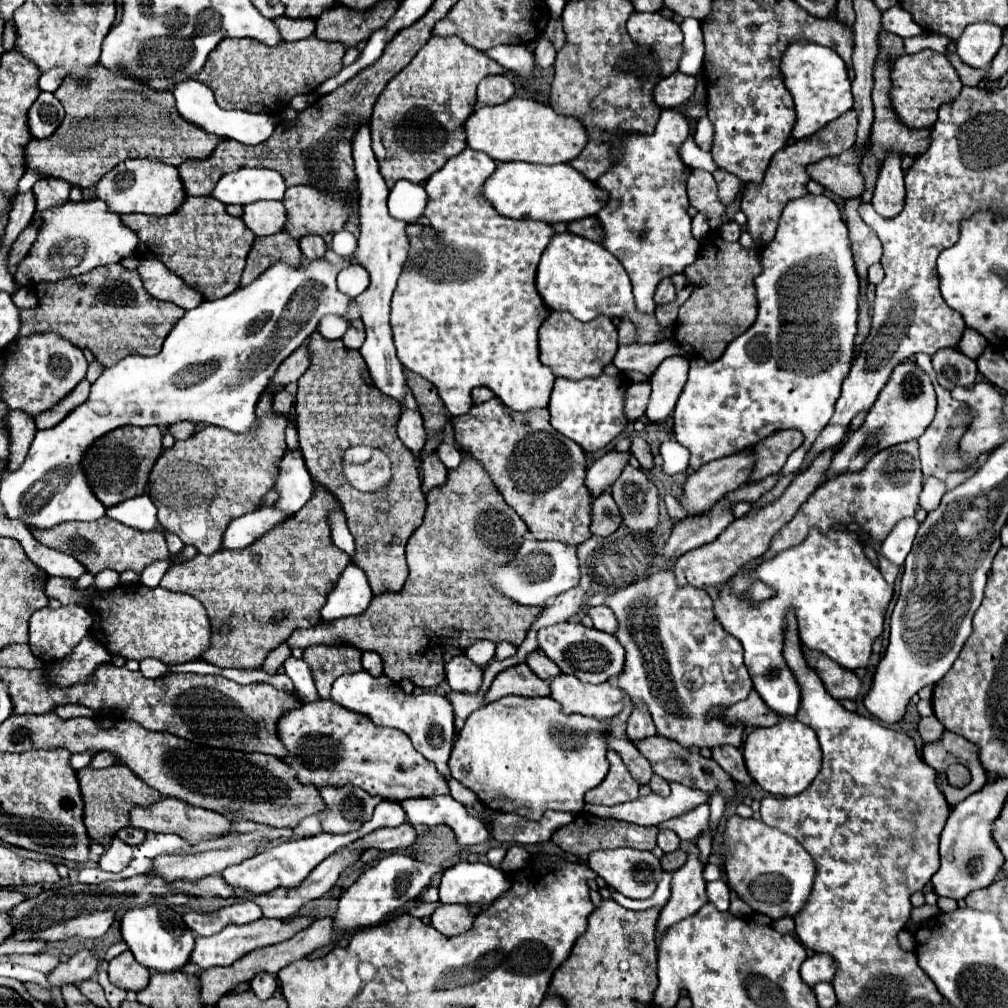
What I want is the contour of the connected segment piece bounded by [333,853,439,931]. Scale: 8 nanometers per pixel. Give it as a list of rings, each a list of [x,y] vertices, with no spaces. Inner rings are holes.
[[[391,853],[383,857],[377,865],[369,867],[339,899],[339,909],[335,913],[337,927],[341,931],[351,927],[363,927],[363,925],[377,925],[393,911],[399,911],[409,899],[415,899],[431,881],[433,875],[439,871],[437,865],[419,863],[409,855]]]

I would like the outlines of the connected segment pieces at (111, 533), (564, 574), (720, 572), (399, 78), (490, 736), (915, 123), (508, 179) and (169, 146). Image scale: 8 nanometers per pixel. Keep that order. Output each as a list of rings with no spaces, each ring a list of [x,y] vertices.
[[[101,517],[89,523],[69,521],[69,523],[61,523],[47,531],[33,529],[33,537],[51,549],[57,549],[61,553],[75,557],[93,575],[103,569],[113,569],[117,573],[131,569],[135,573],[143,573],[143,569],[149,567],[151,563],[169,559],[169,549],[167,549],[163,533],[157,533],[157,531],[143,533],[143,531],[125,527],[123,523],[113,521],[109,517]]]
[[[527,535],[509,563],[483,559],[479,573],[485,575],[489,585],[493,585],[493,589],[507,599],[513,599],[521,605],[547,609],[547,605],[557,595],[569,591],[579,583],[579,561],[575,555],[575,547],[559,541],[535,541],[531,535]]]
[[[829,449],[825,451],[823,455],[819,455],[811,467],[807,467],[803,473],[799,473],[793,483],[785,489],[785,493],[775,499],[771,505],[767,507],[761,507],[761,509],[755,509],[753,513],[749,511],[745,517],[741,519],[735,519],[715,541],[699,547],[699,549],[693,549],[685,555],[681,555],[677,559],[677,563],[673,563],[673,573],[675,573],[675,579],[677,579],[677,585],[679,587],[695,587],[695,589],[707,589],[707,587],[719,587],[723,585],[727,579],[731,579],[745,563],[751,563],[755,561],[757,557],[761,557],[767,547],[769,547],[769,541],[773,539],[773,535],[793,519],[793,515],[797,513],[797,509],[807,501],[807,497],[813,493],[815,487],[819,487],[821,483],[821,475],[827,471],[829,467],[829,461],[833,457],[835,449]]]
[[[431,37],[427,45],[413,57],[413,61],[399,71],[379,95],[373,107],[373,153],[379,163],[379,171],[389,189],[393,189],[397,179],[409,179],[413,183],[423,183],[435,171],[439,171],[447,159],[459,155],[467,143],[463,133],[465,119],[473,113],[475,87],[487,75],[507,73],[493,59],[487,59],[481,51],[463,43],[459,37]]]
[[[503,697],[483,705],[467,717],[455,739],[449,769],[453,779],[469,787],[491,811],[515,813],[527,819],[541,819],[547,809],[581,813],[585,805],[585,793],[601,785],[609,771],[609,761],[605,757],[607,745],[603,739],[605,731],[607,725],[593,717],[563,713],[559,703],[551,697]]]
[[[933,49],[919,51],[915,55],[901,55],[893,61],[891,71],[891,109],[897,119],[909,129],[929,129],[937,121],[939,107],[951,103],[961,93],[963,85],[957,75],[957,69],[945,57],[945,53],[937,53]]]
[[[525,161],[499,163],[497,171],[485,179],[481,195],[497,209],[499,215],[511,219],[533,219],[545,223],[577,221],[595,215],[605,203],[607,195],[593,181],[585,179],[573,167],[565,165],[531,165]]]
[[[97,63],[89,71],[89,83],[81,85],[71,77],[65,77],[61,87],[55,91],[55,97],[63,101],[65,107],[65,119],[57,127],[57,131],[49,139],[31,139],[29,145],[25,145],[25,169],[37,171],[41,177],[59,177],[67,181],[73,187],[89,189],[93,187],[109,169],[113,169],[117,163],[125,159],[153,159],[167,165],[183,163],[185,159],[205,159],[211,155],[213,147],[221,141],[215,135],[205,133],[199,127],[193,127],[187,123],[175,109],[175,99],[171,91],[157,93],[151,87],[133,81],[131,77],[123,73],[113,73],[105,69],[101,63]]]

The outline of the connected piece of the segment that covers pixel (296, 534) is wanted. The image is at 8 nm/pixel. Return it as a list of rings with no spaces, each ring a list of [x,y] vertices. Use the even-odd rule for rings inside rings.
[[[317,485],[317,493],[301,511],[297,511],[291,519],[277,525],[259,537],[253,545],[231,551],[221,549],[215,555],[197,555],[187,563],[173,565],[161,579],[161,587],[169,591],[181,591],[193,595],[203,603],[207,615],[211,619],[213,639],[211,647],[203,653],[203,661],[217,667],[235,667],[235,669],[259,669],[269,651],[281,645],[295,629],[313,627],[319,623],[319,611],[327,601],[327,595],[337,585],[343,569],[351,563],[351,557],[333,545],[327,513],[335,507],[335,497],[321,485]],[[251,555],[259,555],[259,563],[251,561]]]

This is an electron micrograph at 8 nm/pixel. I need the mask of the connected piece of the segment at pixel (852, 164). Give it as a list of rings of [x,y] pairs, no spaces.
[[[853,149],[841,153],[839,157],[829,157],[809,165],[807,175],[843,199],[859,197],[865,189],[863,177],[859,173],[857,153],[853,153]]]

